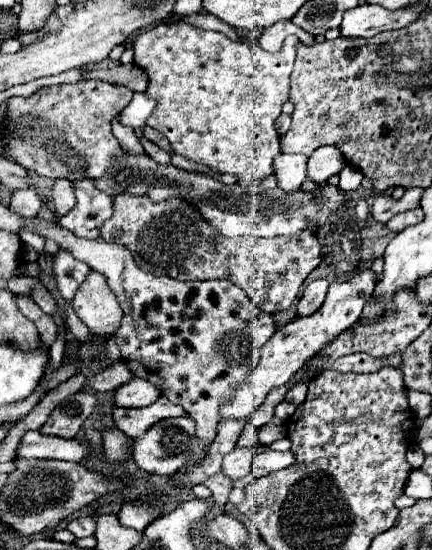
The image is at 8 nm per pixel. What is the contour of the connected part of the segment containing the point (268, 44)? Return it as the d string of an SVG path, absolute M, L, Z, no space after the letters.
M278 21L276 25L270 25L268 29L262 31L262 35L258 37L258 45L264 51L278 51L288 35L296 35L306 45L312 45L314 43L314 35L306 33L304 29L300 29L292 21Z

